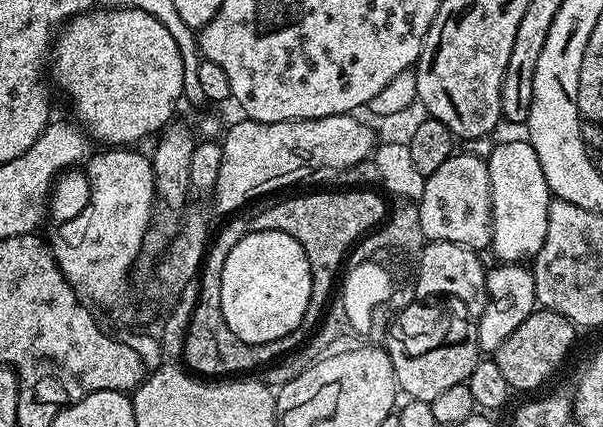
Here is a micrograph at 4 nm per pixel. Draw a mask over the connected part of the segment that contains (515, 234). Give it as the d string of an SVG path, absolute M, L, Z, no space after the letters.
M499 140L485 162L490 176L489 248L494 249L497 260L502 263L522 263L532 259L544 243L548 229L548 207L552 200L540 159L536 159L536 151L529 140Z

